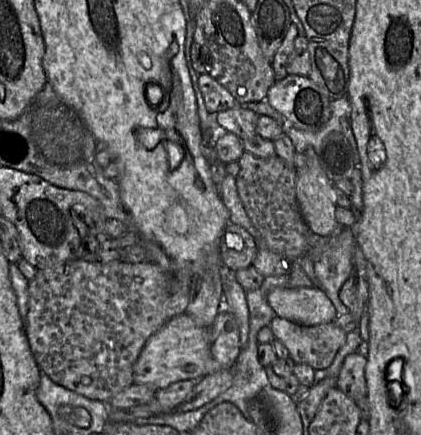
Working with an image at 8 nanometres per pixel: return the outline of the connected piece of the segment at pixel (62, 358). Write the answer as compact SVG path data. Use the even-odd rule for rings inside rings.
M72 260L52 269L37 269L36 275L28 281L29 308L25 332L30 350L42 374L54 383L92 400L108 403L116 394L134 384L133 366L147 340L167 321L164 303L172 294L172 276L153 262L128 263L122 260L107 263Z

